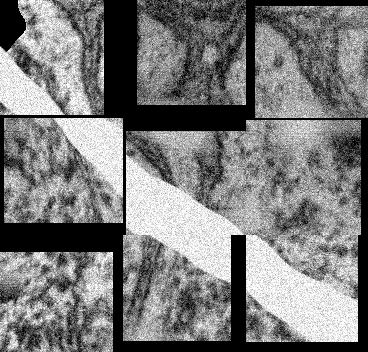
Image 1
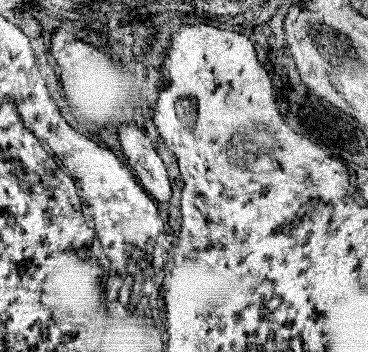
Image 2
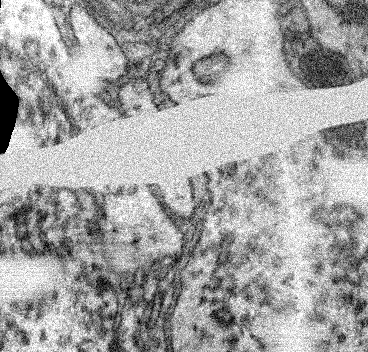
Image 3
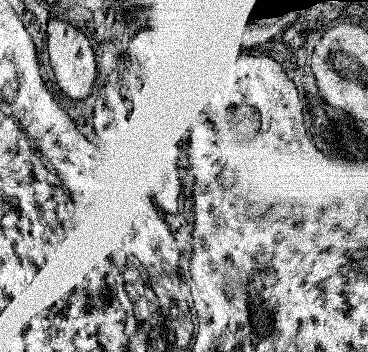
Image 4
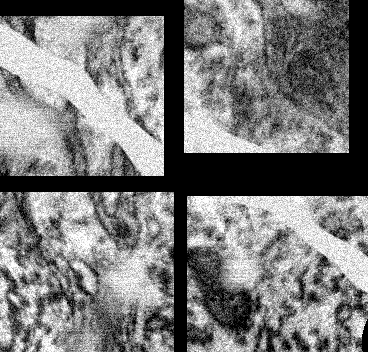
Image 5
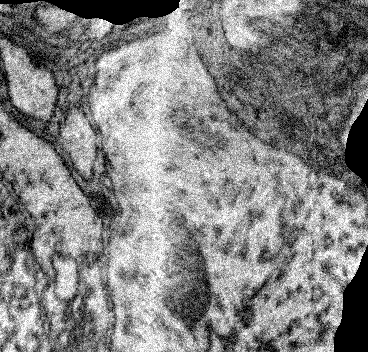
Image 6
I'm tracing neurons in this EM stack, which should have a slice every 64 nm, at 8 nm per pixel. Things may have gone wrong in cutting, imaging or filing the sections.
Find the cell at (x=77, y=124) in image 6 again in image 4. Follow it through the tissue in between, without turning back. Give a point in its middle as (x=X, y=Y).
(x=111, y=122)

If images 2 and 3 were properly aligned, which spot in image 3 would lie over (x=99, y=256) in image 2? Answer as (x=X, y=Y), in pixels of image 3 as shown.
(x=115, y=290)

